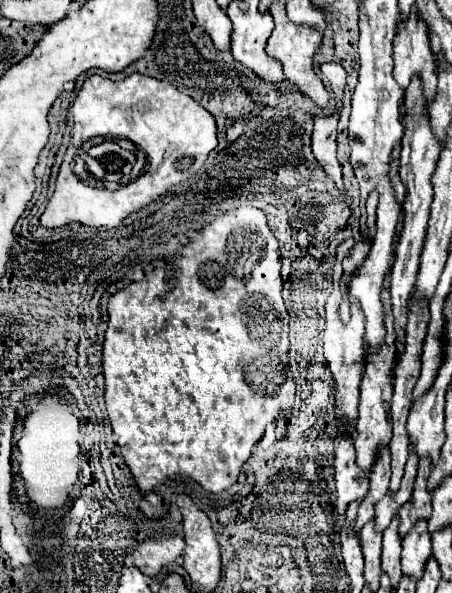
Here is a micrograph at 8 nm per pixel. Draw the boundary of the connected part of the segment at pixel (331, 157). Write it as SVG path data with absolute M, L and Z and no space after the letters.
M334 112L332 116L314 117L314 132L312 132L312 152L314 158L322 164L328 180L332 180L340 192L344 192L342 184L342 172L340 172L340 162L336 157L337 134L338 134L339 113Z

